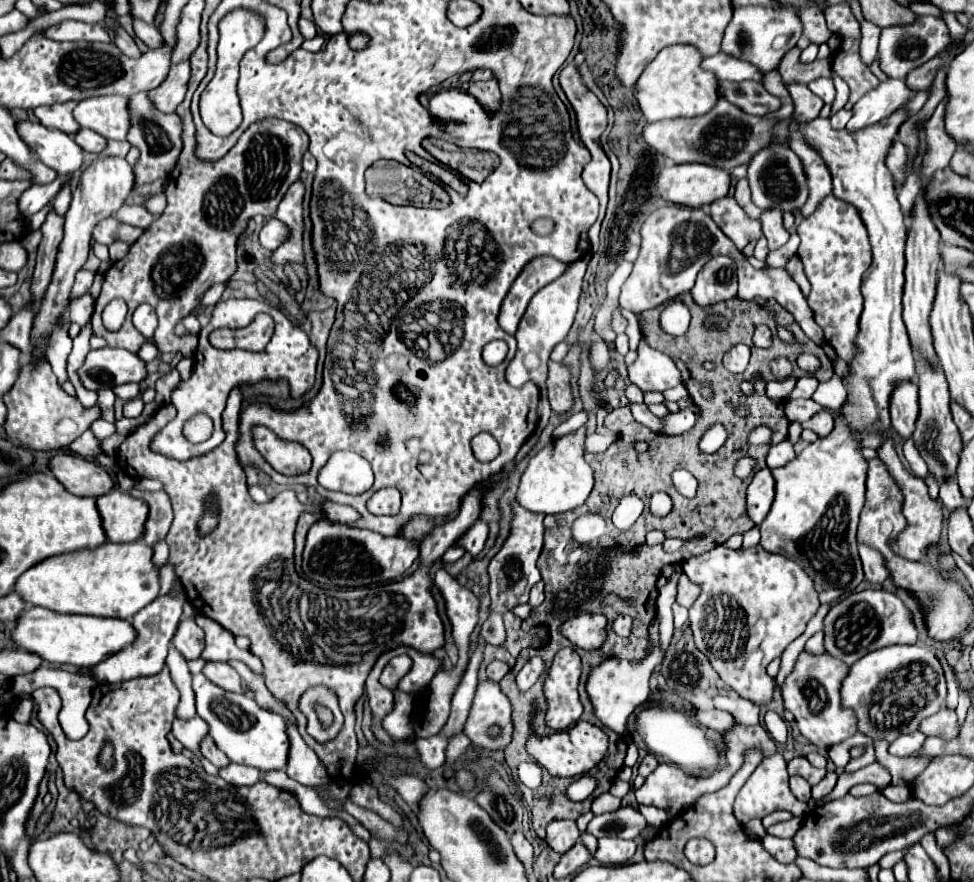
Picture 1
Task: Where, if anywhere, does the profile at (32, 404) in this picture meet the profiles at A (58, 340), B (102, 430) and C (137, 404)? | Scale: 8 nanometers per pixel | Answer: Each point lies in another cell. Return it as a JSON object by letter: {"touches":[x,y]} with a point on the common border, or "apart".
{"A":{"touches":[52,370]},"B":{"touches":[93,421]},"C":"apart"}

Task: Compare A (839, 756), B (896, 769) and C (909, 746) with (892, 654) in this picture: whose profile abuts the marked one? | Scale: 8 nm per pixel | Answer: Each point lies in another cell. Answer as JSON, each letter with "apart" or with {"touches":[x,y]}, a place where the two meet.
{"A":{"touches":[866,735]},"B":{"touches":[882,739]},"C":{"touches":[902,734]}}

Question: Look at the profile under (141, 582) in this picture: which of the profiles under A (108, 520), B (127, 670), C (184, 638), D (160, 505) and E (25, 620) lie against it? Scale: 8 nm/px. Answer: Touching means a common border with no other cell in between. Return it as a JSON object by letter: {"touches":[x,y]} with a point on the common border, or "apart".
{"A":{"touches":[123,542]},"B":{"touches":[145,606]},"C":"apart","D":{"touches":[146,543]},"E":{"touches":[79,614]}}

